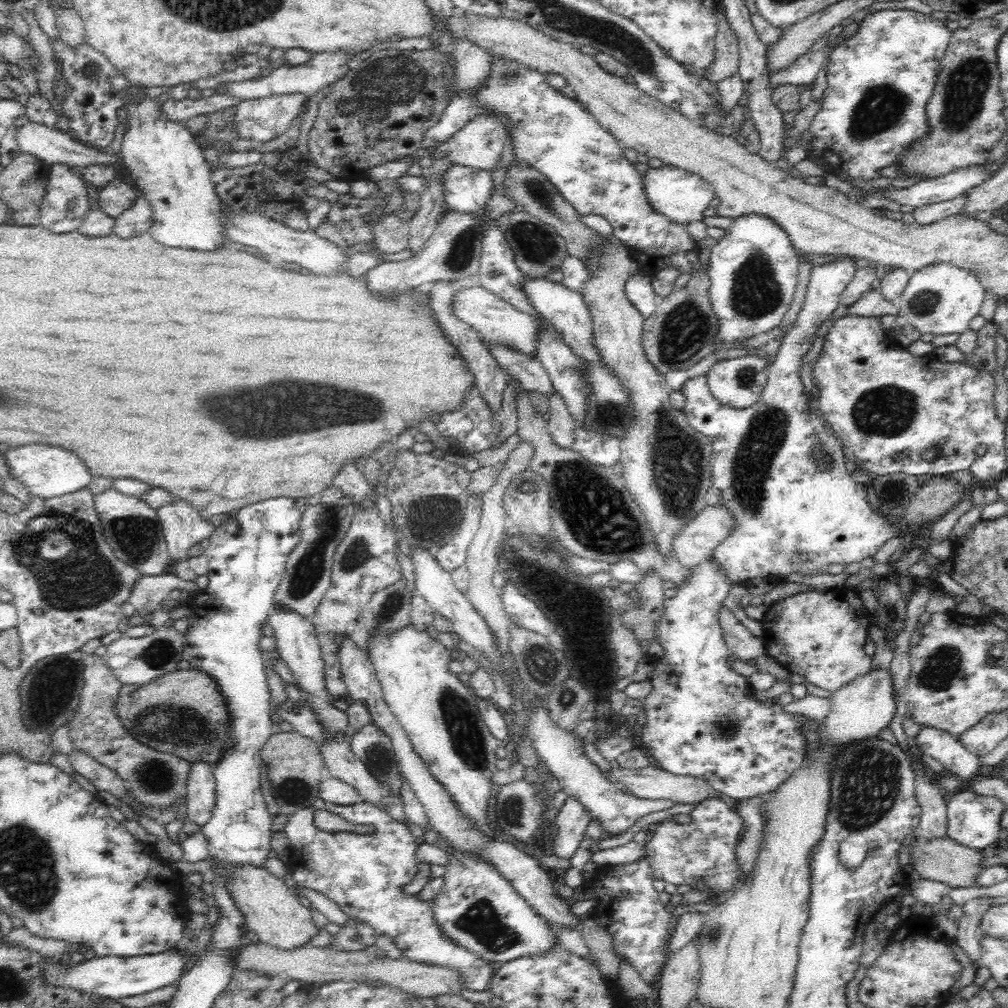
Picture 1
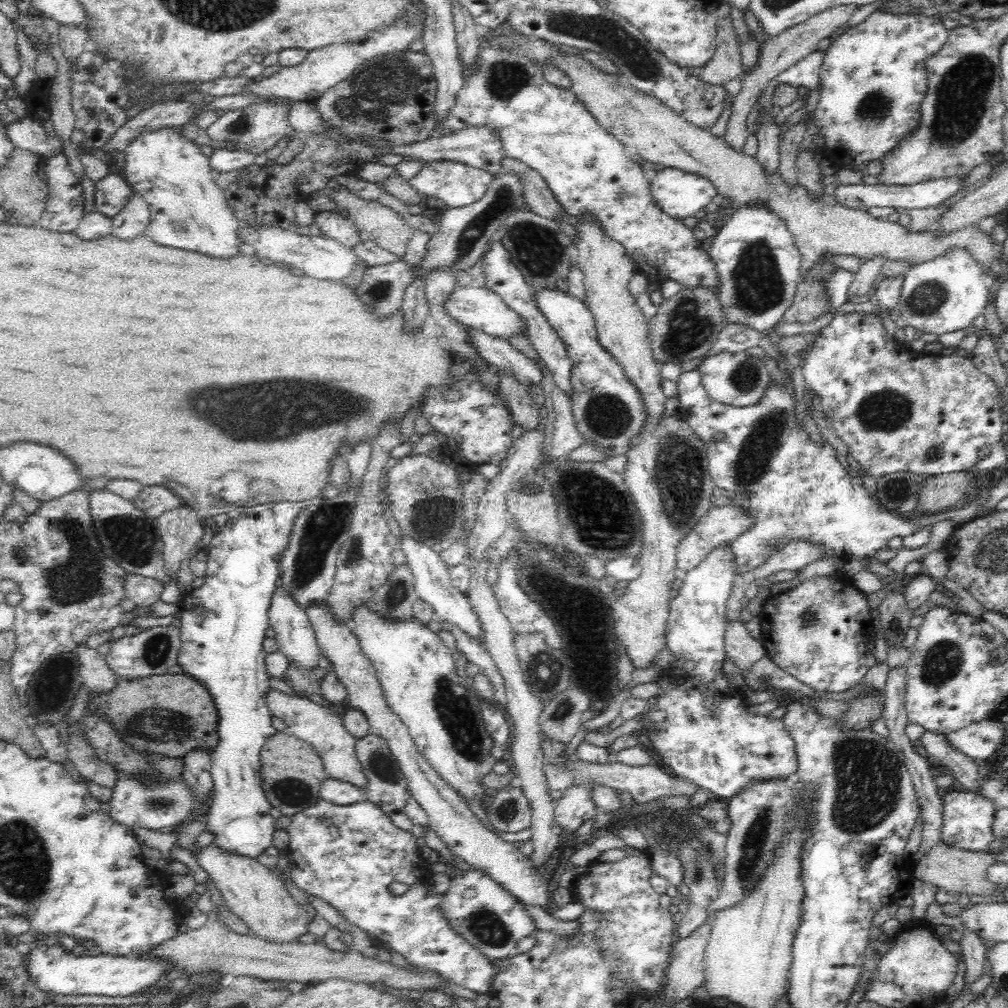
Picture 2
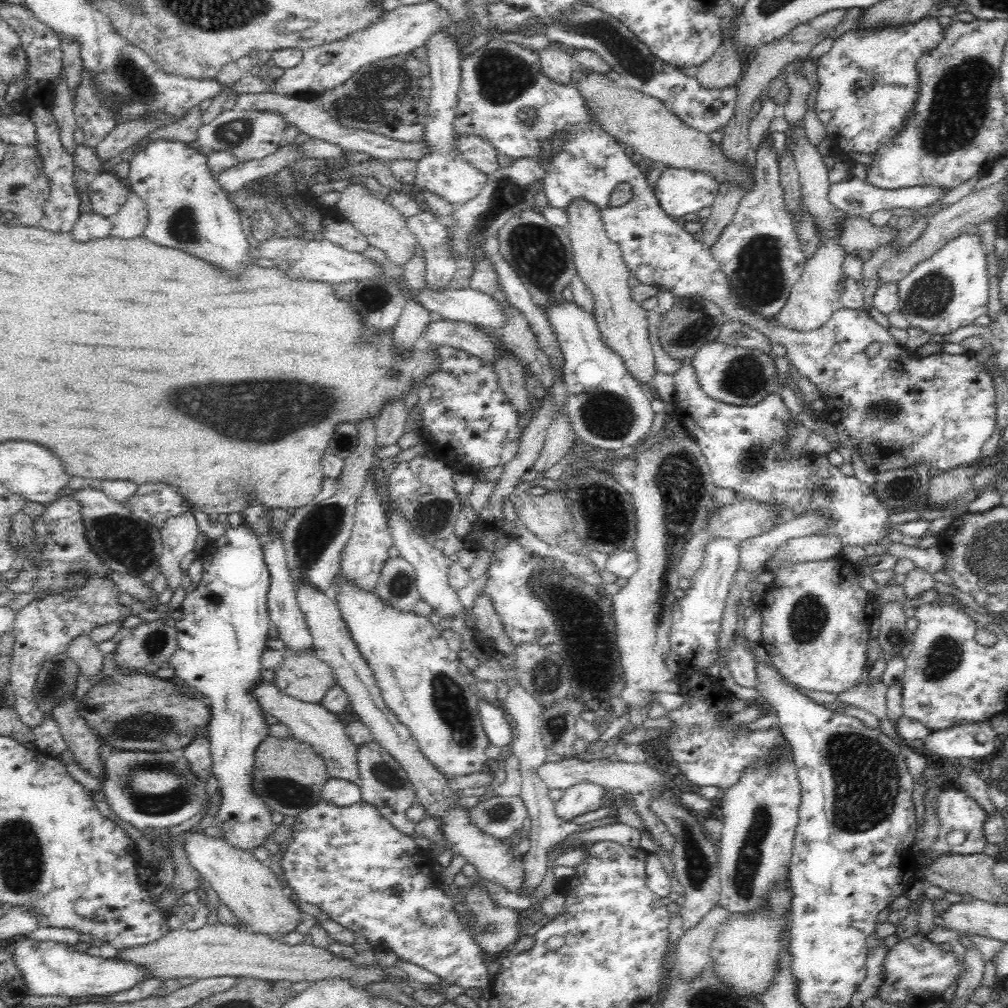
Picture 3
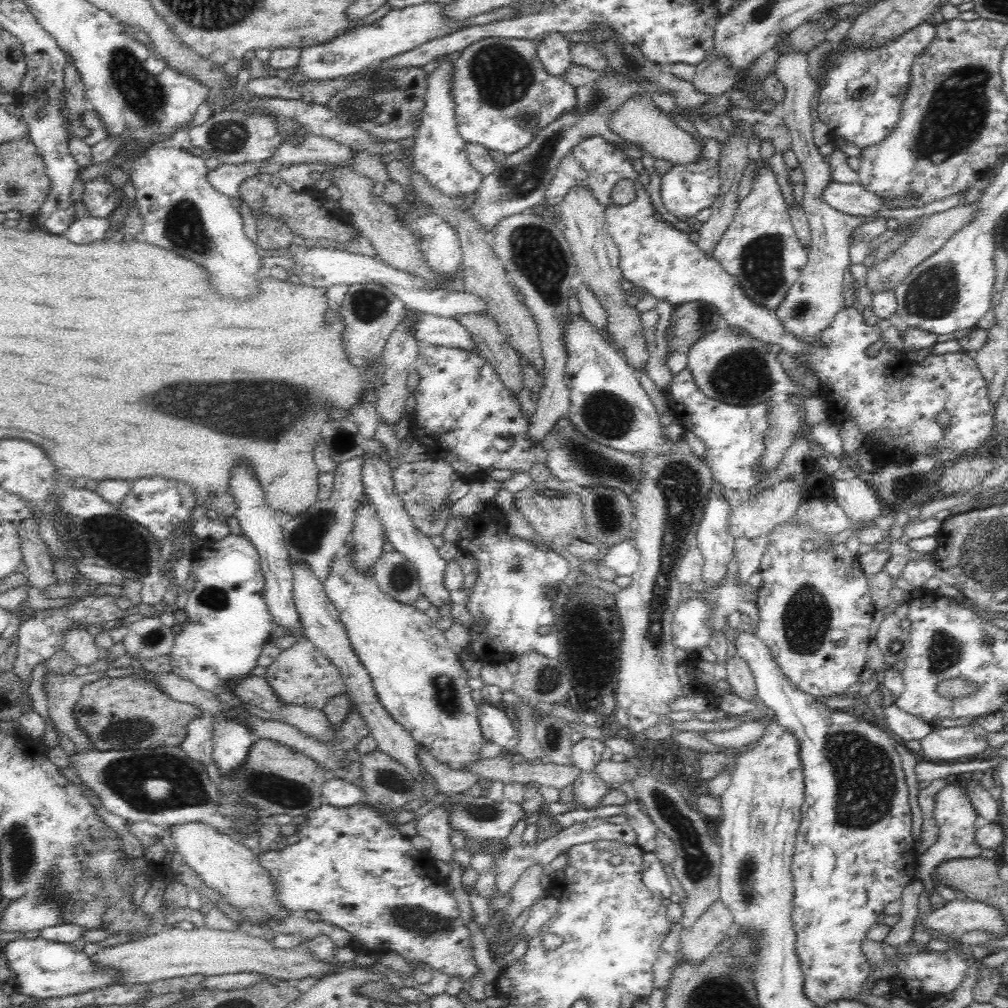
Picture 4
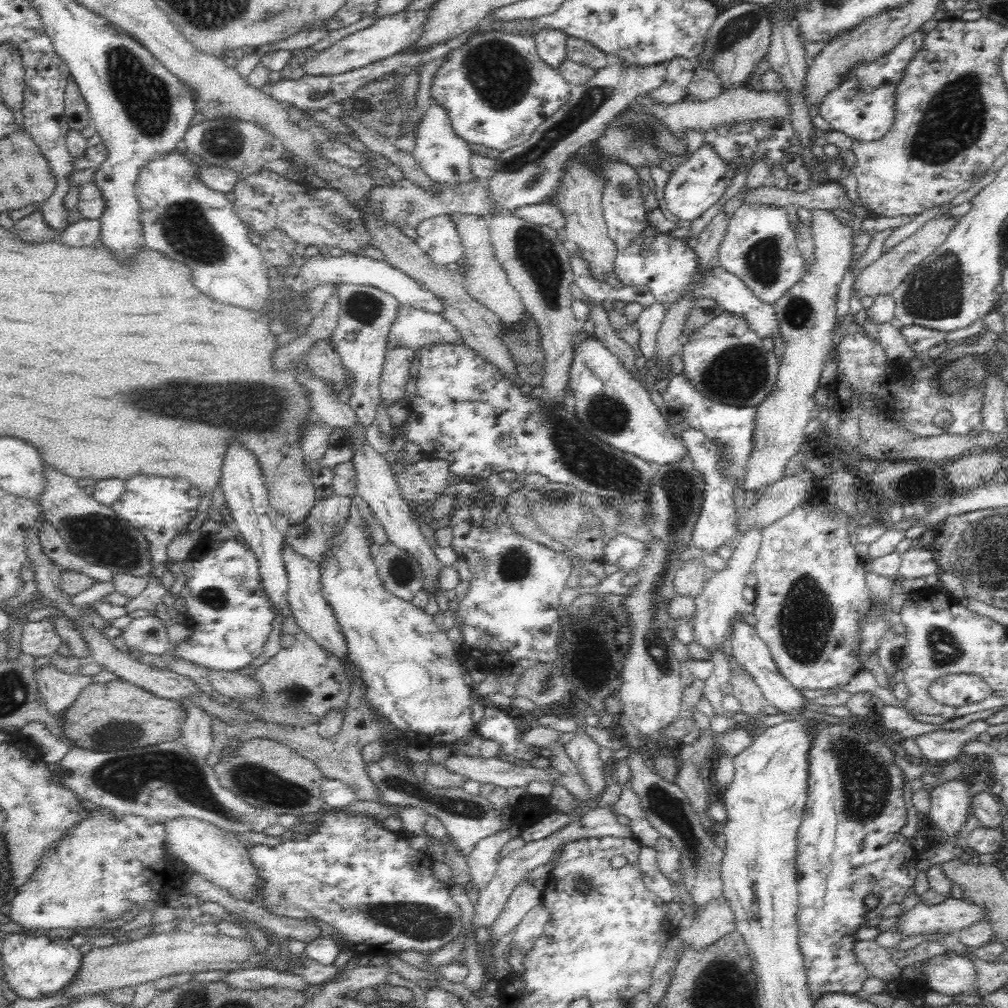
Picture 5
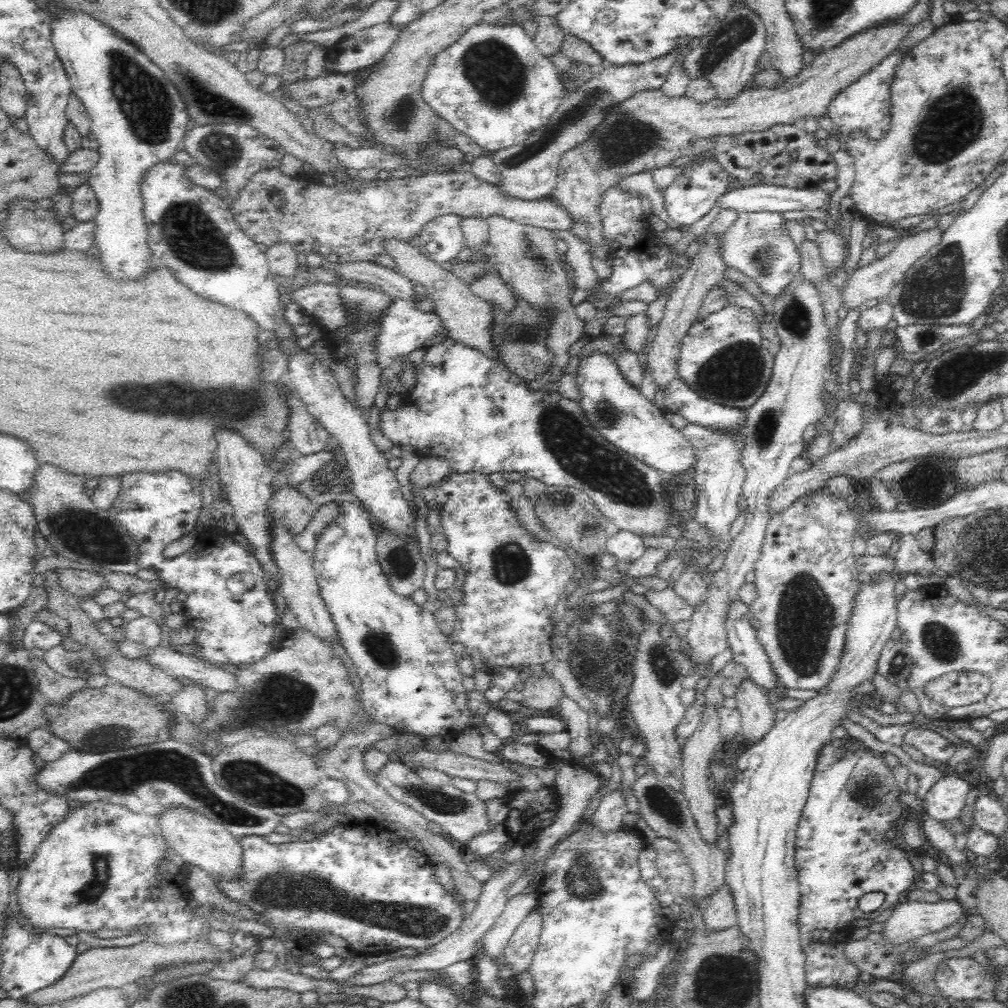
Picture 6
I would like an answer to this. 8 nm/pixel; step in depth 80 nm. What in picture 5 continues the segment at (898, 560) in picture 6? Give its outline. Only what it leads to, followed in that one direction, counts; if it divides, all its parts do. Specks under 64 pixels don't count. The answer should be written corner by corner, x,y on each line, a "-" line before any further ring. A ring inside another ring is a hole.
910,546
902,553
899,573
906,579
924,578
931,574
939,576
942,573
933,560
931,550

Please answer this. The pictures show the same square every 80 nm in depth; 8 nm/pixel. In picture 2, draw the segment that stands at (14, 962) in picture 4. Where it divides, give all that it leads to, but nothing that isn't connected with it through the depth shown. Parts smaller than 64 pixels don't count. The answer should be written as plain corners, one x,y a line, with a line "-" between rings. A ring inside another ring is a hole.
62,944
37,945
34,949
24,947
24,959
27,961
27,970
34,985
46,994
74,994
74,996
131,996
154,984
164,974
171,972
171,966
160,959
140,959
136,956
116,956
114,954
74,955
67,951

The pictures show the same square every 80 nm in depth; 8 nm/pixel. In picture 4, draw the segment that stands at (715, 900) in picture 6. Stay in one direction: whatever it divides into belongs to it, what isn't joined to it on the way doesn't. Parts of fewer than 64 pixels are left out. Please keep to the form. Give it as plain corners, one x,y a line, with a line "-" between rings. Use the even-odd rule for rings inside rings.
722,900
714,902
700,917
694,922
692,927
682,930
678,952
679,961
688,960
689,962
700,962
702,958
710,955
716,946
724,941
728,936
738,932
737,924
734,921
732,912
722,903

